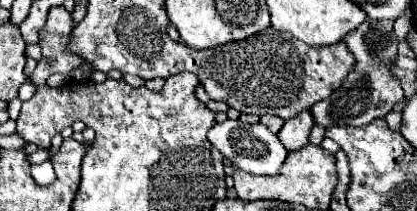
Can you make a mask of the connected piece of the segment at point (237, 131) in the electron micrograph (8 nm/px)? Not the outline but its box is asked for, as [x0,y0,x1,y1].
[208,119,288,175]

